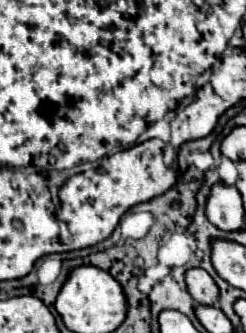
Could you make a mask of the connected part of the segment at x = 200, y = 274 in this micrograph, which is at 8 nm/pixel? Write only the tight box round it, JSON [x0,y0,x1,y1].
[186,269,218,305]

